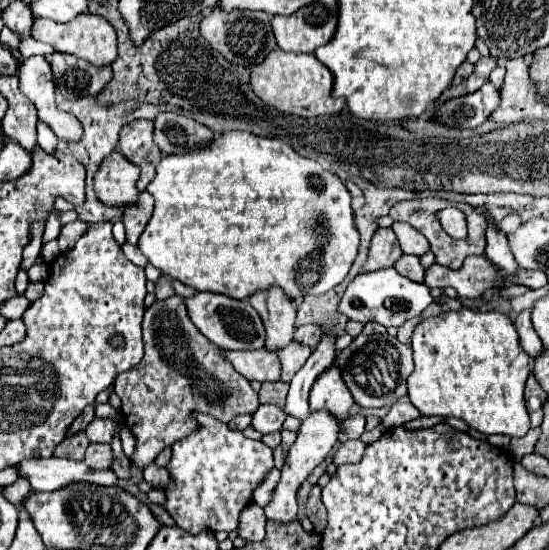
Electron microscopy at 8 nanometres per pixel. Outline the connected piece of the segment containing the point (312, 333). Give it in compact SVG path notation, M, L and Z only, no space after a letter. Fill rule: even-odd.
M303 325L303 327L295 329L293 341L301 343L301 345L309 345L311 349L315 349L317 343L321 341L321 335L323 335L323 331L319 327L315 327L315 325Z

